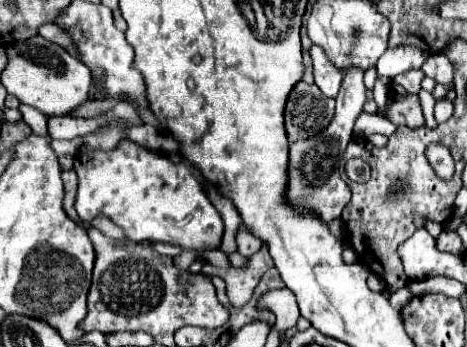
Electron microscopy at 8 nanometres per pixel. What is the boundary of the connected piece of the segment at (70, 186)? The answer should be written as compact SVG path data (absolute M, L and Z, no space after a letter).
M65 171L63 173L63 183L65 183L65 213L75 221L75 223L83 223L81 217L75 211L75 193L77 193L77 175L73 171Z

